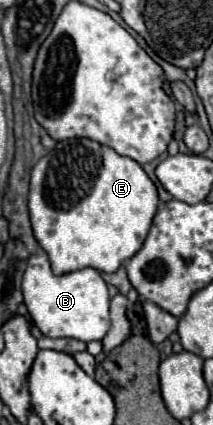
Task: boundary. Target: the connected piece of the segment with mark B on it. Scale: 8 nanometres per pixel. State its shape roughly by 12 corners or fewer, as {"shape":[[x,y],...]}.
{"shape":[[35,253],[23,301],[47,337],[89,343],[109,331],[97,269],[57,277]]}

